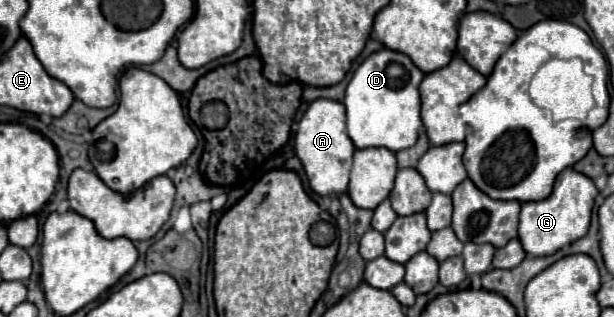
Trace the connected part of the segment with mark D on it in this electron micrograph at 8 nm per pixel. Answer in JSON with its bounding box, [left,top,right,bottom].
[345,48,423,152]

